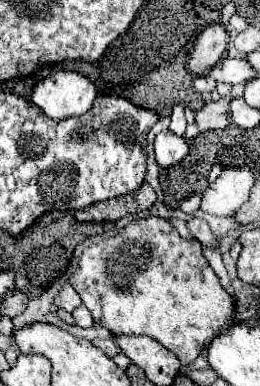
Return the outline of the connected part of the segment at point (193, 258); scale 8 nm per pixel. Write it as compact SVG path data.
M142 217L128 223L116 237L88 247L80 257L80 267L70 285L82 297L94 321L106 325L114 335L146 335L172 351L182 365L190 365L200 351L220 333L234 325L236 301L220 285L214 269L202 255L198 241L180 237L174 225L162 217Z

